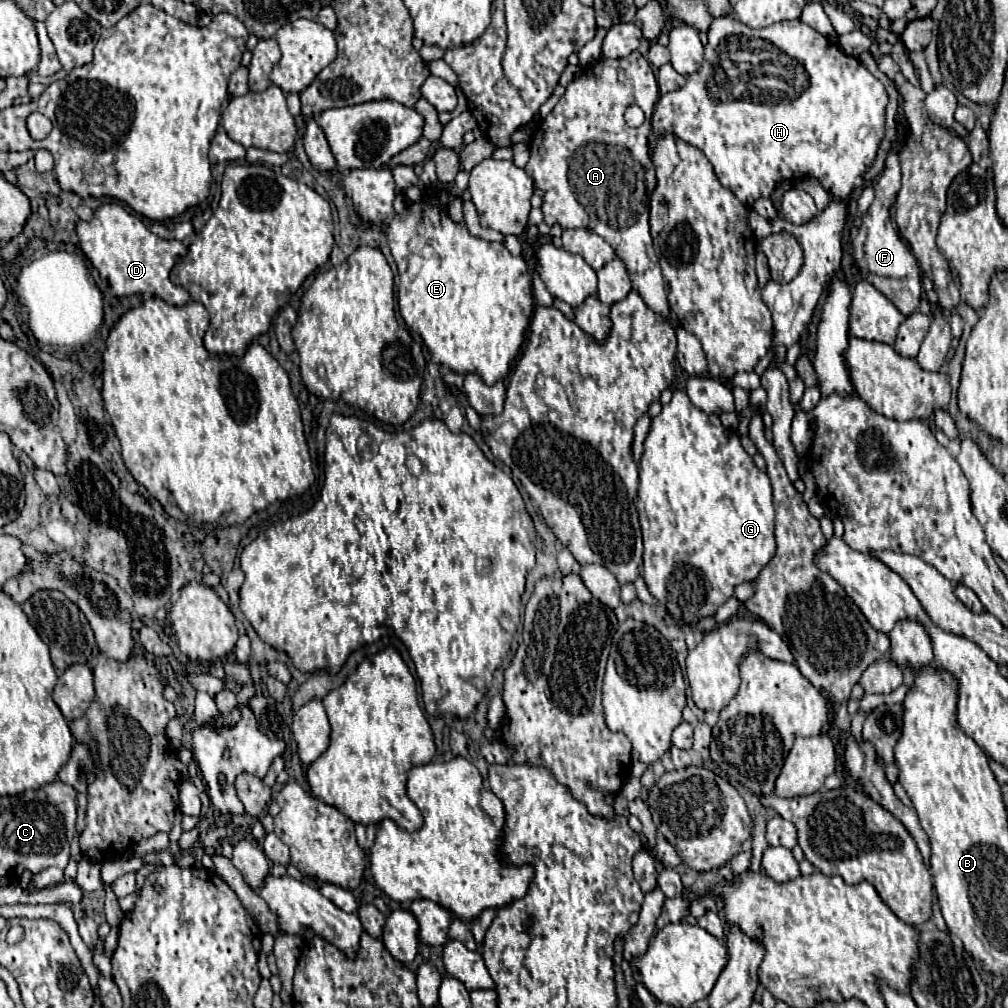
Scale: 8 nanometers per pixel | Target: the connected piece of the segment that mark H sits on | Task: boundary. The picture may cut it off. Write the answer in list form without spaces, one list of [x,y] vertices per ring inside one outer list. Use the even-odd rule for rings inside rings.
[[[722,15],[722,17],[712,19],[710,31],[706,35],[708,35],[708,43],[704,45],[704,61],[702,61],[700,71],[696,71],[694,75],[688,75],[684,87],[680,87],[678,91],[662,95],[660,101],[656,103],[654,117],[652,117],[652,127],[654,127],[656,135],[676,133],[678,139],[694,145],[702,153],[706,147],[706,157],[712,163],[720,183],[726,189],[730,189],[746,209],[750,209],[756,199],[770,197],[770,193],[774,191],[774,185],[778,181],[794,179],[798,175],[810,175],[810,177],[818,179],[822,183],[822,187],[832,191],[836,197],[848,197],[856,187],[864,187],[862,175],[872,165],[876,151],[878,151],[878,145],[884,139],[884,123],[886,123],[884,109],[888,103],[888,95],[886,95],[884,85],[860,63],[858,57],[846,55],[836,43],[830,43],[824,35],[818,35],[818,31],[814,31],[812,27],[806,27],[806,23],[802,23],[802,21],[782,21],[782,23],[774,23],[770,27],[764,27],[764,29],[752,29],[752,27],[744,25],[742,21],[730,17],[730,15]],[[754,87],[758,87],[760,91],[754,93]]]

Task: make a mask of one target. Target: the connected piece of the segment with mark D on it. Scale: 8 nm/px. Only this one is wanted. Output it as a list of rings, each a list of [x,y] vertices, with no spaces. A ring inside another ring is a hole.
[[[120,203],[102,205],[90,221],[78,223],[76,233],[80,239],[80,249],[98,269],[100,277],[108,281],[116,297],[150,293],[164,299],[168,305],[184,305],[190,299],[184,287],[174,285],[168,279],[170,269],[176,265],[176,261],[188,253],[184,243],[168,241],[150,233],[146,225]]]

